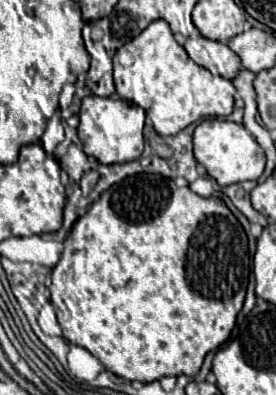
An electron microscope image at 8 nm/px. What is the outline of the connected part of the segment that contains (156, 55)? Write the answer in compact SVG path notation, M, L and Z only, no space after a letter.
M153 20L137 38L119 48L113 57L113 67L119 98L141 106L161 136L177 134L201 118L229 116L233 112L235 86L195 64L185 48L177 44L165 20Z

